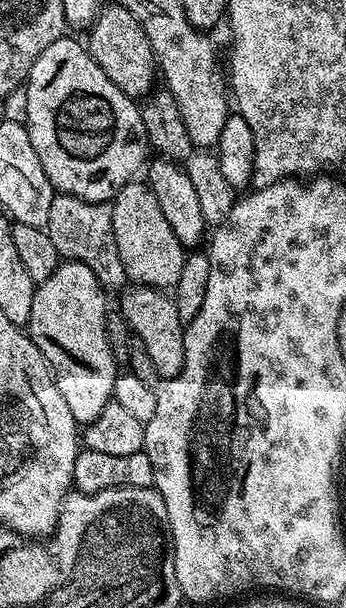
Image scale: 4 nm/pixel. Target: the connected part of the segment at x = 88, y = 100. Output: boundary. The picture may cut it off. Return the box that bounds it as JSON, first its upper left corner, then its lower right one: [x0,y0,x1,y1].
[25,36,150,202]

